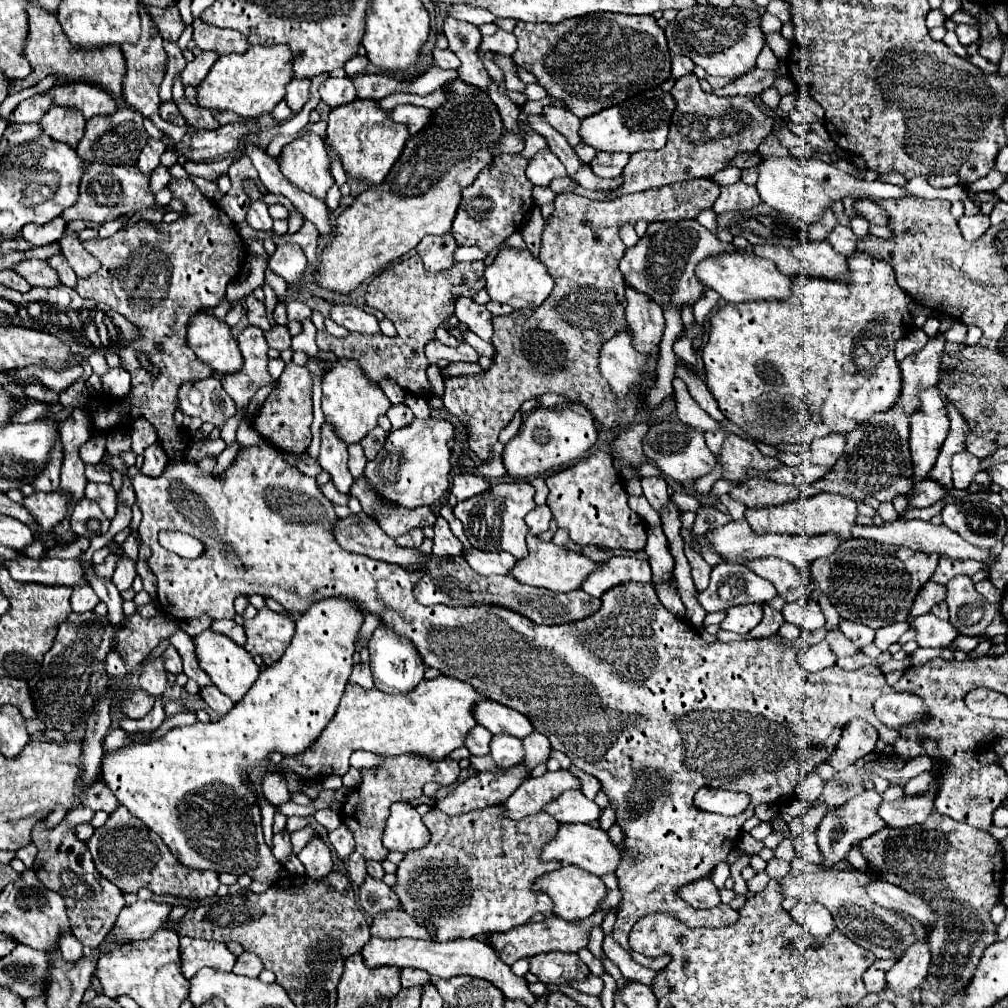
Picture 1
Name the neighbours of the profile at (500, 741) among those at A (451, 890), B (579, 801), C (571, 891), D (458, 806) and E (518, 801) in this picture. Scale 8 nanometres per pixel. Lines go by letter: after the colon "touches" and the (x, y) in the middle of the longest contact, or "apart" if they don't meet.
A: apart
B: apart
C: apart
D: touches (512, 766)
E: apart

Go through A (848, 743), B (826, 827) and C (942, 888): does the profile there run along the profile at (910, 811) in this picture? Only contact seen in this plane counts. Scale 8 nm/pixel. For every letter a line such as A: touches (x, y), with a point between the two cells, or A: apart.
A: apart
B: touches (879, 814)
C: touches (915, 823)

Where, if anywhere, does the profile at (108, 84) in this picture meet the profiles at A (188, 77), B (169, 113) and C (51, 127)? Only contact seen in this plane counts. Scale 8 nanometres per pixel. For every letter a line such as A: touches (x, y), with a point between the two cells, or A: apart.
A: apart
B: apart
C: apart

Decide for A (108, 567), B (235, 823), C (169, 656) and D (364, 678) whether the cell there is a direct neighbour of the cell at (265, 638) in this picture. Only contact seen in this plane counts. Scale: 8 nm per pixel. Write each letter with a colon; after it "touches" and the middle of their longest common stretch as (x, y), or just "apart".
A: apart
B: touches (287, 645)
C: apart
D: apart

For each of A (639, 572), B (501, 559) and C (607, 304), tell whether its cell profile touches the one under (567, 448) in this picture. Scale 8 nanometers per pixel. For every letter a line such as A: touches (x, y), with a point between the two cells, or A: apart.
A: apart
B: apart
C: touches (586, 407)

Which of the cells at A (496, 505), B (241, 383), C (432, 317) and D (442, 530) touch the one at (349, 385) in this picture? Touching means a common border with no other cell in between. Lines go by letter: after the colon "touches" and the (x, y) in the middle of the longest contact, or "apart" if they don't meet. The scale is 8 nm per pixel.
A: apart
B: apart
C: touches (361, 368)
D: apart

